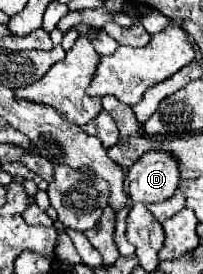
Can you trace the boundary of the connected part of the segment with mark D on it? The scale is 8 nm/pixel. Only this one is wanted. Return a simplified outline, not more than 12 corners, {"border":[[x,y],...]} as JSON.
{"border":[[146,152],[128,172],[132,202],[174,196],[172,152]]}

